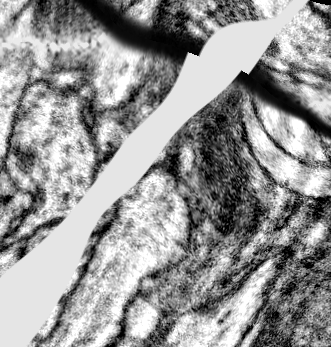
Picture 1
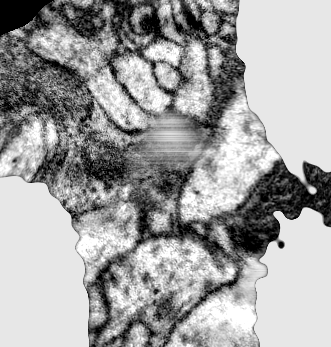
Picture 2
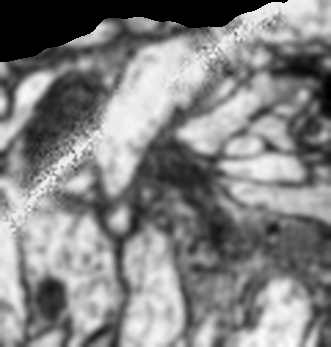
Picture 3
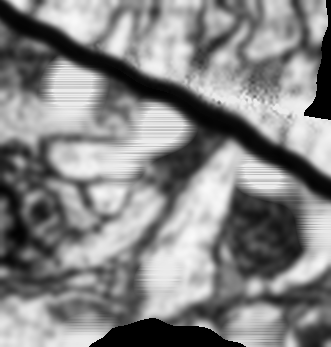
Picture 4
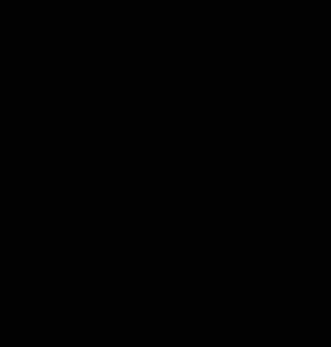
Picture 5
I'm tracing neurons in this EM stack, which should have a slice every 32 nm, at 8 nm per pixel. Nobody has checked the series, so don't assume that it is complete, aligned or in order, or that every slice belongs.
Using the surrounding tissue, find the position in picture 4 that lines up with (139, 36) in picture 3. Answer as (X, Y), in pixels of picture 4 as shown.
(212, 310)

